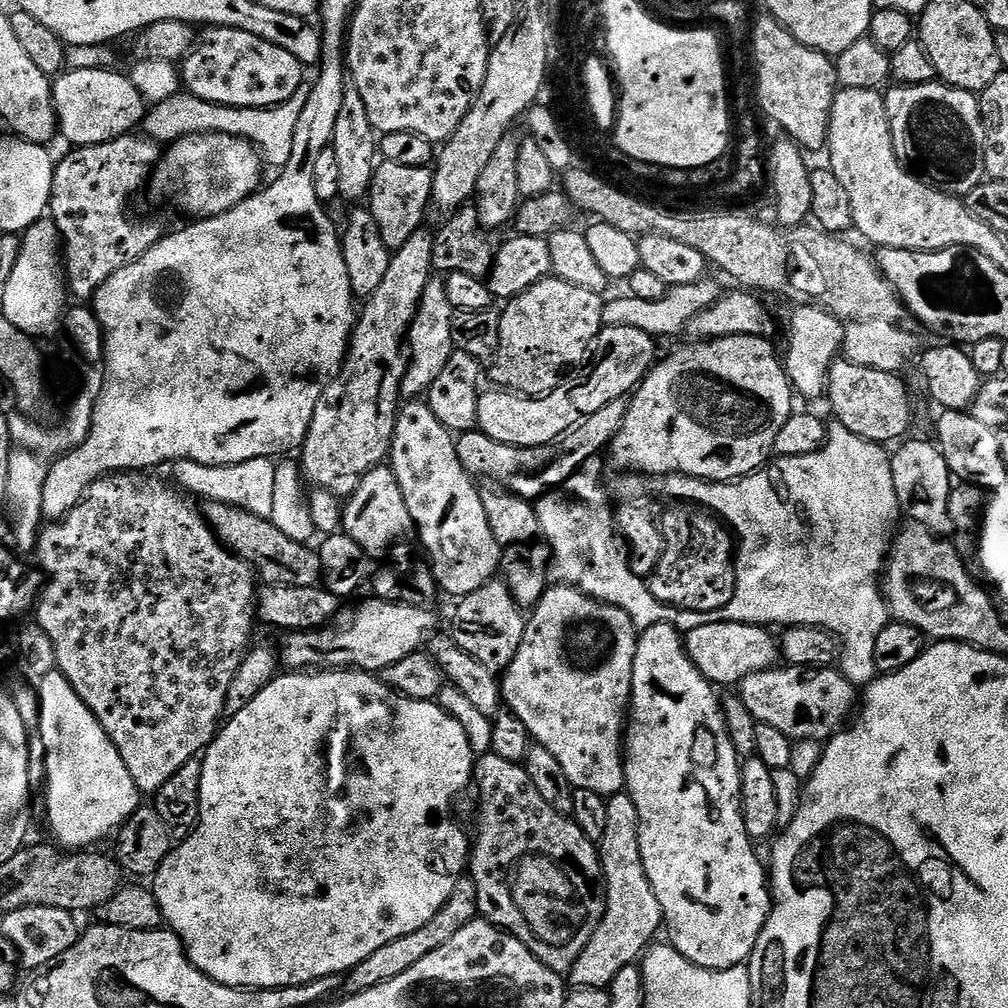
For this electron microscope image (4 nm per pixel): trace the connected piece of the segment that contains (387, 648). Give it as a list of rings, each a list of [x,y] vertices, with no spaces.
[[[369,598],[357,608],[345,607],[331,624],[325,624],[323,628],[317,628],[314,632],[291,633],[284,649],[279,649],[278,656],[288,670],[359,670],[365,674],[380,674],[385,668],[394,666],[394,662],[402,662],[402,658],[425,647],[424,639],[436,624],[435,614],[426,609],[414,604],[391,604],[388,600]]]

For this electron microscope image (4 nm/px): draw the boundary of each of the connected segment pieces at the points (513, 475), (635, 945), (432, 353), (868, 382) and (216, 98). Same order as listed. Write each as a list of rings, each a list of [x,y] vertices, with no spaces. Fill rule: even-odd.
[[[628,400],[606,402],[598,414],[590,414],[572,431],[561,436],[555,444],[543,444],[537,448],[519,448],[502,442],[494,442],[484,432],[473,430],[459,433],[456,440],[456,456],[472,478],[481,476],[484,482],[507,488],[514,496],[535,502],[546,493],[560,487],[568,478],[584,466],[587,460],[601,455],[620,429],[622,418],[628,409]]]
[[[623,791],[607,797],[607,801],[606,834],[602,834],[598,842],[604,882],[604,916],[592,931],[578,962],[574,962],[570,973],[572,988],[607,989],[618,970],[643,957],[649,945],[657,939],[656,931],[662,928],[660,903],[642,866],[640,830],[632,797]]]
[[[438,278],[430,280],[423,291],[422,302],[415,314],[415,320],[408,329],[406,341],[406,367],[400,380],[400,393],[408,400],[421,397],[435,378],[448,363],[451,363],[454,349],[452,347],[452,319],[455,312],[447,301],[443,281]]]
[[[843,358],[833,359],[828,369],[826,401],[836,415],[835,423],[858,438],[881,446],[887,445],[887,440],[899,441],[907,437],[908,427],[912,424],[912,408],[908,405],[908,392],[898,379],[897,375],[890,372],[854,366]]]
[[[208,26],[182,61],[182,84],[192,95],[211,104],[235,108],[273,108],[275,104],[286,102],[294,90],[302,87],[305,83],[304,72],[305,65],[300,64],[294,54],[286,54],[286,50],[270,42],[262,42],[262,38],[254,38],[254,34],[246,34],[246,30]]]

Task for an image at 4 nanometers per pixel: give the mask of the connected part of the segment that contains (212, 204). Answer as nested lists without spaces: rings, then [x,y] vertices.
[[[226,134],[187,136],[163,149],[150,186],[158,195],[168,195],[186,215],[192,216],[188,218],[209,220],[253,196],[262,184],[260,168],[260,154],[248,140]]]

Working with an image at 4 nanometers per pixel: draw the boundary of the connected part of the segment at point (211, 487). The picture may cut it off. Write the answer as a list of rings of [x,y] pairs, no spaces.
[[[250,458],[250,462],[238,462],[230,466],[206,466],[189,460],[178,460],[171,468],[172,476],[176,479],[175,487],[185,493],[188,491],[194,496],[201,496],[201,501],[229,504],[265,518],[271,514],[276,464],[269,458]]]

